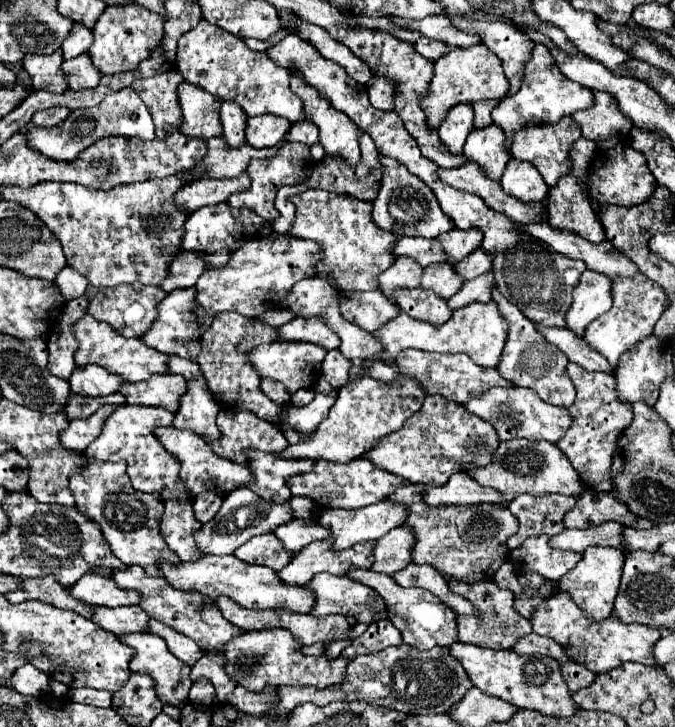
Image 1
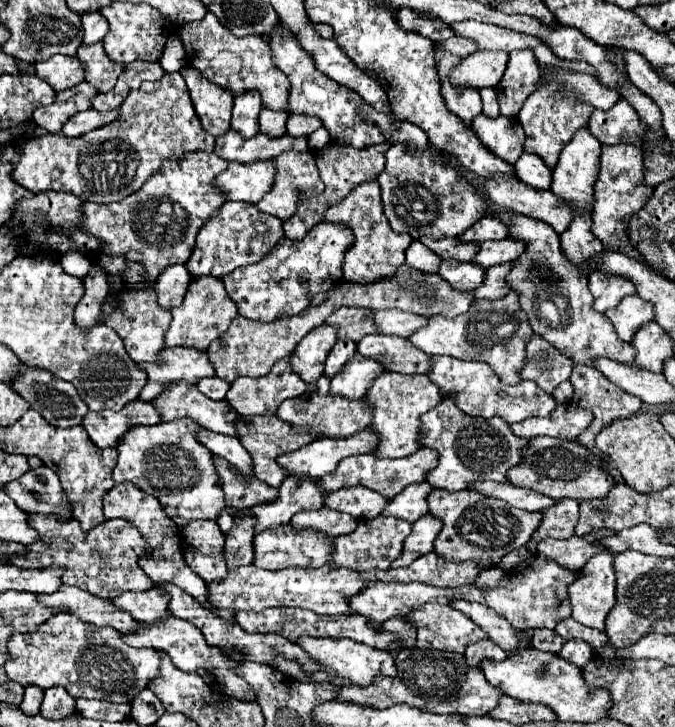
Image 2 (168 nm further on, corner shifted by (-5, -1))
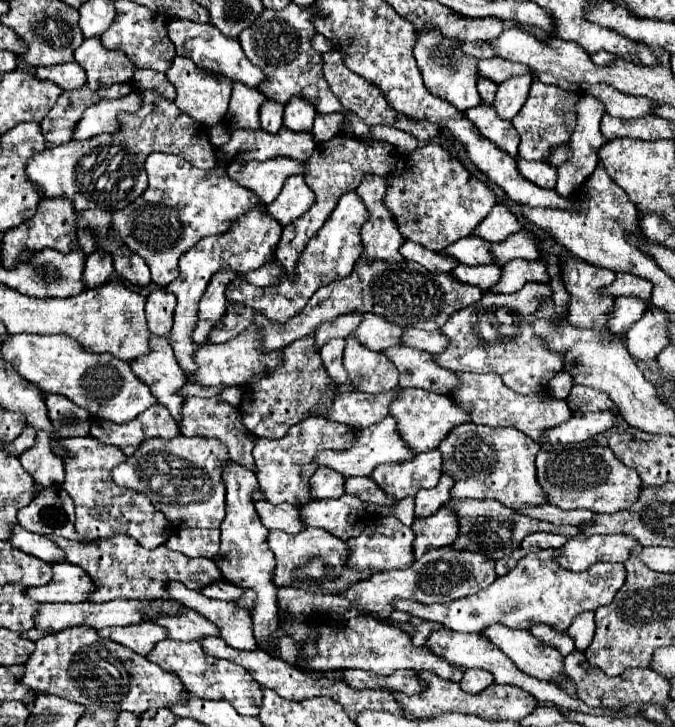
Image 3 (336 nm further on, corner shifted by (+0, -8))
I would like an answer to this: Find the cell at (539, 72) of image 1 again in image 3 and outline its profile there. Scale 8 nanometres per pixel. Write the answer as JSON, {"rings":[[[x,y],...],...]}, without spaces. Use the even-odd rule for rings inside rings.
{"rings":[[[596,84],[586,92],[602,100],[606,106],[606,112],[614,118],[642,118],[652,114],[652,100],[622,94],[620,90],[610,88],[608,84]]]}

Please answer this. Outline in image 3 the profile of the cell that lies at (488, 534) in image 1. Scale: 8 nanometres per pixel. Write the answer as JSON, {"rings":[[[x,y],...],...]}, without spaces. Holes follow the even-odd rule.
{"rings":[[[450,500],[446,506],[452,508],[460,520],[460,534],[452,546],[460,548],[460,550],[480,552],[480,554],[488,556],[490,560],[500,560],[506,554],[512,554],[520,546],[520,542],[528,534],[534,534],[534,532],[552,532],[552,534],[562,534],[568,538],[584,538],[584,534],[578,526],[556,526],[550,522],[542,522],[542,520],[524,516],[516,510],[504,508],[496,500]]]}

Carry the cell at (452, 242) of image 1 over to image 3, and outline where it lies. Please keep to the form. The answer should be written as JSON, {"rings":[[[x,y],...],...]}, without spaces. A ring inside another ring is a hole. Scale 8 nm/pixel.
{"rings":[[[496,204],[488,218],[482,220],[482,224],[474,230],[476,236],[488,240],[488,242],[502,242],[506,236],[518,232],[522,226],[514,212],[510,212],[504,204]]]}

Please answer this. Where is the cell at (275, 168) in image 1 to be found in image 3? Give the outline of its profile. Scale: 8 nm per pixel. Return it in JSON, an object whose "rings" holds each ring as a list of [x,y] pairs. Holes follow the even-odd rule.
{"rings":[[[290,176],[280,192],[280,196],[266,206],[266,210],[282,226],[300,218],[314,204],[314,192],[306,186],[304,176]]]}

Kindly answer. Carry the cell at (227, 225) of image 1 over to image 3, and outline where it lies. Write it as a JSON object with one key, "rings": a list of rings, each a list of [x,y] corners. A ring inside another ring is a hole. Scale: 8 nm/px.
{"rings":[[[252,210],[252,212],[244,214],[240,220],[236,220],[236,224],[232,224],[230,232],[220,234],[220,236],[208,236],[180,256],[180,276],[172,284],[168,284],[164,290],[174,294],[178,300],[178,306],[174,312],[174,328],[168,334],[168,340],[170,340],[170,346],[174,350],[174,356],[178,360],[180,368],[186,374],[196,372],[194,354],[196,354],[196,348],[200,348],[200,346],[192,340],[192,332],[196,330],[196,320],[198,320],[198,300],[206,292],[212,274],[222,268],[234,270],[238,274],[246,274],[250,270],[260,268],[264,264],[264,260],[268,260],[274,254],[274,248],[280,242],[280,234],[282,234],[282,226],[276,220],[272,220],[270,216],[266,216],[258,210]]]}

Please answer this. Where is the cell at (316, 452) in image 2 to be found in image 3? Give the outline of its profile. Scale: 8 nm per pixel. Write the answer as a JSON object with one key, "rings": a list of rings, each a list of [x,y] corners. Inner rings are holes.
{"rings":[[[386,416],[382,422],[374,424],[374,426],[368,426],[360,432],[356,444],[350,448],[350,450],[344,450],[344,452],[322,452],[318,454],[318,464],[320,466],[330,466],[332,470],[344,474],[346,478],[348,476],[368,476],[372,474],[372,470],[378,466],[378,464],[386,464],[386,462],[410,462],[416,454],[404,444],[400,432],[396,430],[396,418],[394,416]]]}

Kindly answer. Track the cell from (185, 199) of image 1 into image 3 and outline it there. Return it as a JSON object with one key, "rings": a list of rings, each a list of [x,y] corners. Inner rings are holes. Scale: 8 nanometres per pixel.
{"rings":[[[270,158],[264,162],[252,160],[246,164],[232,162],[228,164],[228,174],[240,186],[256,192],[264,204],[270,204],[280,194],[286,178],[294,174],[306,174],[306,164],[292,158]]]}

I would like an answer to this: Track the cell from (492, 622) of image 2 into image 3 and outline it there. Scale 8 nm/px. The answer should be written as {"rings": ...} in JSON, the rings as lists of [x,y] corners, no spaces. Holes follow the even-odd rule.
{"rings":[[[494,624],[484,632],[524,674],[538,680],[568,676],[564,672],[564,656],[554,646],[534,638],[530,630],[512,630],[504,624]]]}

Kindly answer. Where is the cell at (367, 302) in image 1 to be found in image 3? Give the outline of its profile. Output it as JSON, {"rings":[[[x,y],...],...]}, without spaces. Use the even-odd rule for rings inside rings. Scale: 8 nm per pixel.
{"rings":[[[406,328],[402,336],[402,344],[418,348],[418,350],[426,350],[430,354],[440,354],[450,346],[450,340],[440,330],[426,332],[426,330],[416,330],[416,328]]]}

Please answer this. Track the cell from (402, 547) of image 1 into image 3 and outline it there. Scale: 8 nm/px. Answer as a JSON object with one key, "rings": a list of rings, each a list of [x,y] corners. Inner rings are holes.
{"rings":[[[440,508],[434,516],[416,518],[412,524],[416,534],[414,540],[414,556],[420,558],[428,548],[442,548],[454,544],[460,524],[452,508]]]}

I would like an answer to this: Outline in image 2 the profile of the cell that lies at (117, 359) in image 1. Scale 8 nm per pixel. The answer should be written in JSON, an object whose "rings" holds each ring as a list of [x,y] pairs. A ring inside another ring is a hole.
{"rings":[[[169,347],[157,353],[157,361],[153,363],[137,363],[141,371],[147,373],[149,381],[169,383],[169,381],[187,381],[197,383],[203,377],[213,377],[213,367],[205,357],[205,351],[185,349],[185,347]]]}

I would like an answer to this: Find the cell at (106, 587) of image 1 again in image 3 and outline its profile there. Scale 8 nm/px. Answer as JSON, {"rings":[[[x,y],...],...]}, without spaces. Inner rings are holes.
{"rings":[[[188,610],[184,616],[176,616],[176,620],[154,620],[156,624],[168,628],[168,634],[172,640],[182,640],[182,642],[194,642],[202,640],[206,636],[220,636],[220,630],[206,620],[204,616]]]}

